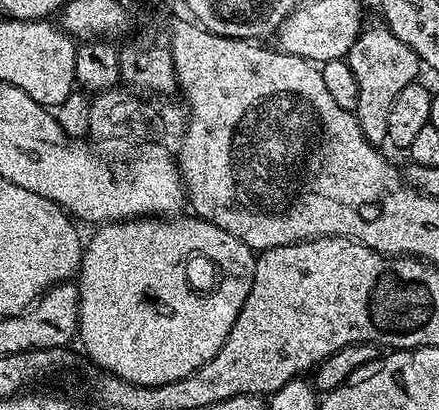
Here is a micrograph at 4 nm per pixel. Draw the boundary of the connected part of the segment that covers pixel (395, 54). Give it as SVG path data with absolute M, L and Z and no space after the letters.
M385 26L379 28L363 27L360 38L346 55L352 74L356 74L356 106L353 113L358 118L358 124L364 134L375 146L387 143L388 113L392 110L392 102L396 102L396 94L404 90L404 86L415 83L420 76L420 61L416 53L409 46L404 46L396 34Z

